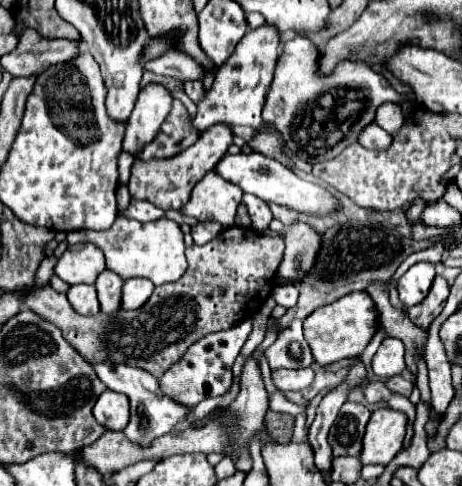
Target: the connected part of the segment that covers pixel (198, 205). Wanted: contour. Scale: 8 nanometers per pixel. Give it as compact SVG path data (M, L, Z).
M216 172L206 174L192 190L188 204L182 208L184 214L194 216L196 220L214 220L222 226L234 226L234 214L242 200L242 190Z

